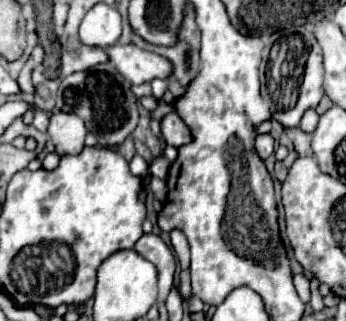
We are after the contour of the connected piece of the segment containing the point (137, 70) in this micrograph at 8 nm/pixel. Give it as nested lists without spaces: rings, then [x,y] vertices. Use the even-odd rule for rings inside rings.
[[[115,44],[109,46],[109,62],[113,56],[113,66],[131,82],[143,84],[151,82],[153,78],[169,78],[173,74],[173,64],[161,54],[141,50],[135,44]]]

